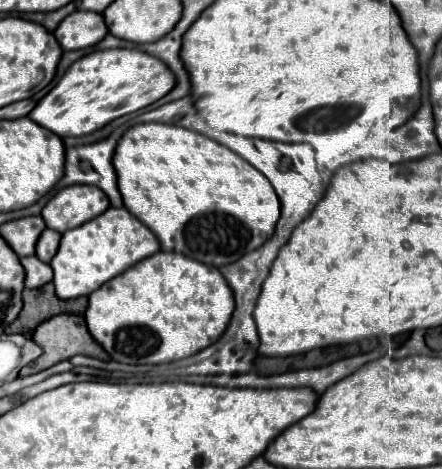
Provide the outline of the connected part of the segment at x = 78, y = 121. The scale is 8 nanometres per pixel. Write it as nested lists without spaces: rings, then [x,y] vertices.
[[[127,48],[97,50],[73,62],[57,86],[35,104],[35,108],[29,112],[29,118],[59,138],[85,136],[123,114],[153,104],[165,96],[173,84],[173,74],[169,74],[167,66],[163,66],[163,62],[151,54]]]

